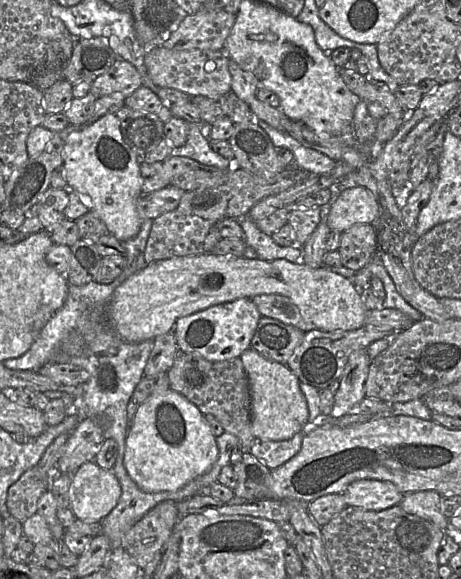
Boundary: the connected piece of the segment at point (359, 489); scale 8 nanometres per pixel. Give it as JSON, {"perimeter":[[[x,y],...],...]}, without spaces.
{"perimeter":[[[357,480],[344,493],[348,506],[381,511],[400,504],[404,493],[389,481]]]}

